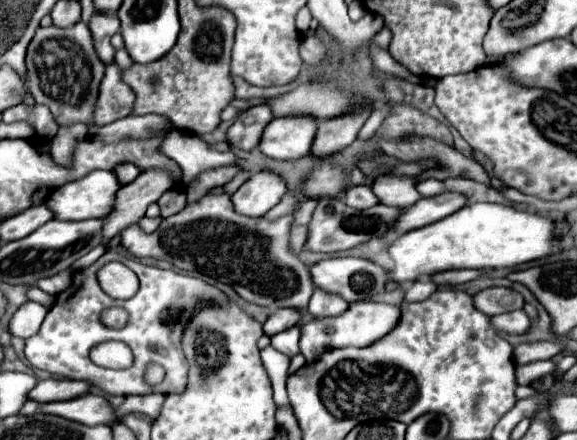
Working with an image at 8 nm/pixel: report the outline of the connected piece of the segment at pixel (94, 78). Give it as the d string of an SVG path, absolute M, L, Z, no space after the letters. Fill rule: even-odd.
M79 20L69 28L57 28L53 24L47 28L43 26L37 28L27 48L25 64L27 64L27 86L35 102L51 108L59 124L75 124L75 120L91 124L91 112L105 68L95 56L87 22Z

